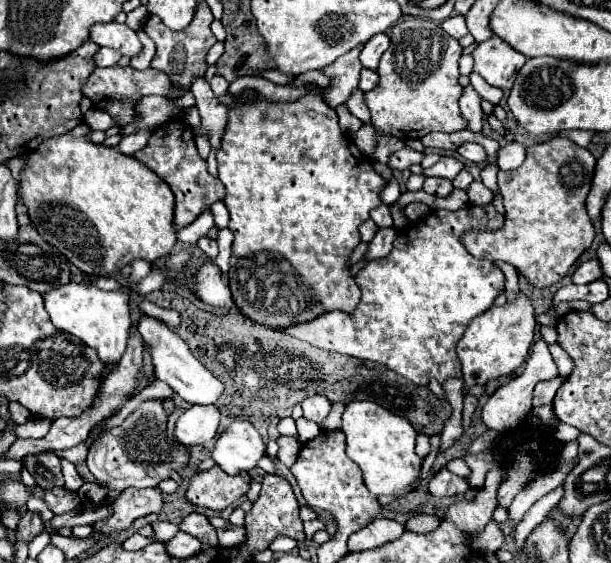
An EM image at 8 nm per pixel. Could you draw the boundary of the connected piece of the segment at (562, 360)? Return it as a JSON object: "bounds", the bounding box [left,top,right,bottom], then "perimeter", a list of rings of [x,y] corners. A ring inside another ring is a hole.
{"bounds":[548,343,572,377],"perimeter":[[[558,343],[548,345],[548,349],[550,349],[550,355],[552,355],[552,359],[554,359],[556,367],[558,367],[558,375],[560,377],[568,377],[570,371],[572,371],[572,359],[570,359],[570,355]]]}

